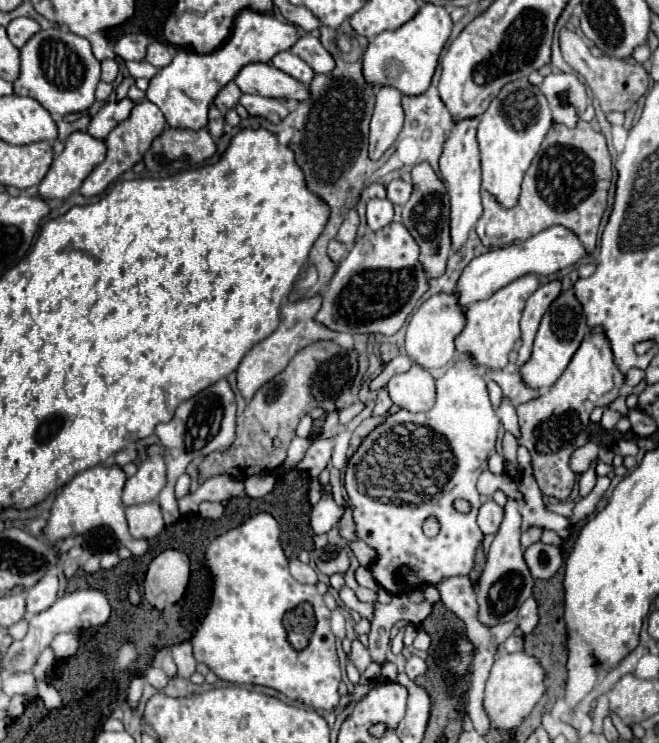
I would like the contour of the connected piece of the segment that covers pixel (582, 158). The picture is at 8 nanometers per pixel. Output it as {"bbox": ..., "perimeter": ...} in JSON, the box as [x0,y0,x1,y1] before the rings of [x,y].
{"bbox":[474,120,612,254],"perimeter":[[[580,120],[576,128],[554,124],[524,176],[518,206],[504,212],[504,208],[500,208],[488,192],[482,192],[484,212],[474,226],[476,234],[484,246],[502,248],[528,240],[534,234],[560,224],[568,230],[574,230],[586,252],[594,254],[598,226],[608,204],[610,184],[612,158],[604,134],[594,132],[594,128],[584,120]]]}

